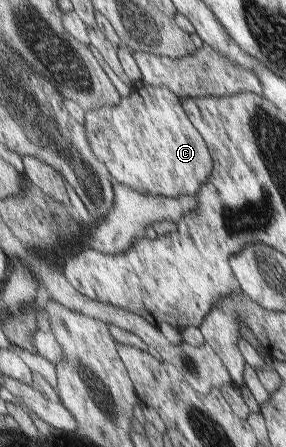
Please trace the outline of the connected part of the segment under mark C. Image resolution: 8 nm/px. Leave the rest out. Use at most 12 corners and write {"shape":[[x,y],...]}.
{"shape":[[142,83],[87,112],[96,155],[142,194],[193,197],[212,178],[169,88]]}

